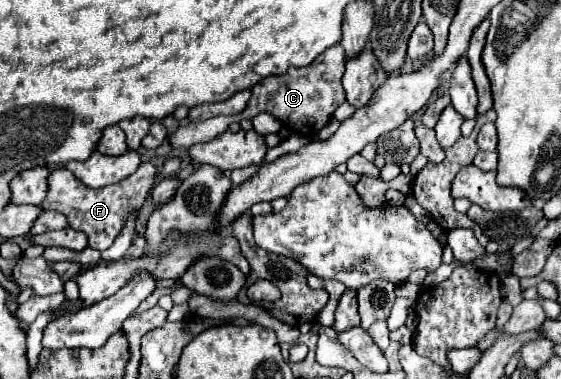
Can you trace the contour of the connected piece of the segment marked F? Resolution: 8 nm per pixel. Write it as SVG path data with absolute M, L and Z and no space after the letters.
M141 162L135 174L123 178L117 184L93 190L93 188L85 188L67 168L55 168L49 172L49 178L47 178L49 190L41 206L47 210L59 210L61 214L65 214L69 228L85 232L91 248L107 250L113 244L113 240L119 236L125 224L123 222L125 216L133 208L143 206L149 190L153 188L153 176L155 176L155 166L151 162Z

